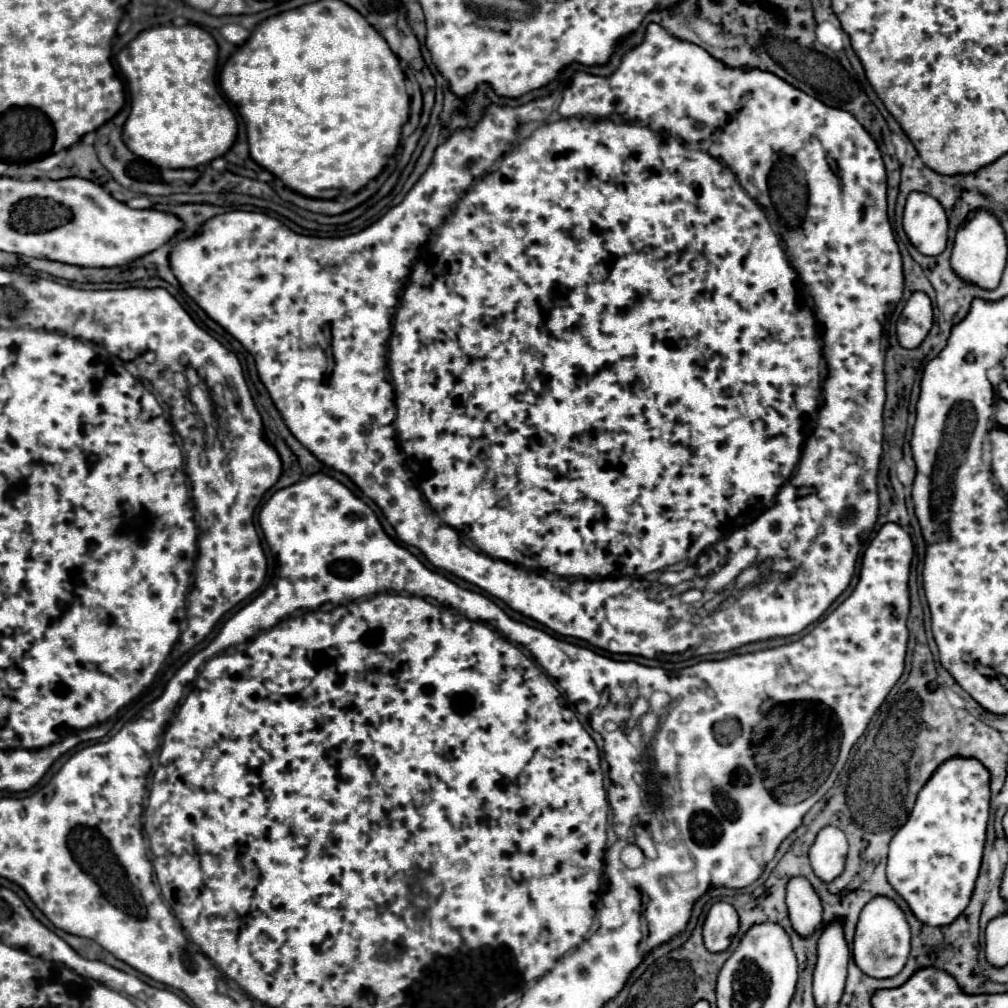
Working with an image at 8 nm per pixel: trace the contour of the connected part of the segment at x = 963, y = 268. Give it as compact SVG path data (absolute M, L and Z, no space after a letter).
M985 209L971 211L965 223L957 229L953 255L951 255L953 271L957 271L957 275L963 277L965 281L977 283L979 287L985 287L985 289L995 289L1001 281L1005 263L1007 263L1007 235L999 219Z

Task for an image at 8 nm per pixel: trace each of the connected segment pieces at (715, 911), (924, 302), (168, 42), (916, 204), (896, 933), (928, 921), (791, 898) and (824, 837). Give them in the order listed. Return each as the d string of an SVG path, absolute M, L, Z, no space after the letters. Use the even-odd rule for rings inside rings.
M725 901L713 903L703 923L705 947L713 953L725 951L731 943L731 937L737 933L737 929L739 929L737 911Z
M917 291L907 301L899 321L897 321L897 337L899 343L907 349L919 347L925 335L933 325L933 311L931 301L923 291Z
M173 24L141 31L127 47L119 51L117 63L125 75L125 81L129 83L131 95L131 113L123 125L123 139L129 151L157 163L157 167L191 169L207 165L231 149L237 135L237 121L229 103L217 89L217 43L207 31L197 25L178 27Z
M919 191L909 193L903 229L913 247L923 255L941 255L947 247L945 209L931 195Z
M885 895L873 897L863 907L857 923L857 931L855 931L853 957L857 967L861 967L861 971L869 977L877 977L877 979L893 977L903 969L909 957L909 949L911 949L911 929L901 907Z
M949 757L923 785L907 823L891 839L887 879L925 925L949 925L969 905L983 857L989 785L991 773L979 759Z
M791 877L787 883L787 907L793 929L811 935L821 925L821 899L805 877Z
M823 827L813 845L809 847L809 859L815 875L823 881L833 881L841 875L847 855L847 837L839 827Z

